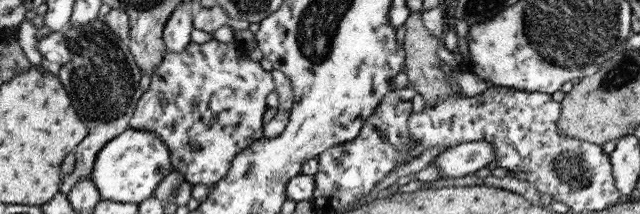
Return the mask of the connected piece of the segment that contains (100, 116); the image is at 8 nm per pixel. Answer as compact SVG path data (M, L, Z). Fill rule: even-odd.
M96 18L76 28L67 26L64 36L72 52L72 61L61 68L57 77L68 90L73 106L78 110L78 118L88 129L88 134L74 152L74 170L61 183L60 192L67 195L76 181L91 174L102 148L130 127L130 119L143 92L142 74L137 62L132 58L128 46L122 46L122 38L106 22Z

